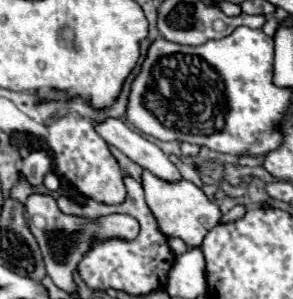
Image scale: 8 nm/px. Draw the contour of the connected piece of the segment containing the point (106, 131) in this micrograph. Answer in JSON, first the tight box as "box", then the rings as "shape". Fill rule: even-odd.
{"box":[94,117,180,181],"shape":[[[108,117],[100,123],[94,123],[94,129],[106,143],[118,147],[124,155],[128,155],[140,167],[152,171],[156,177],[168,179],[168,181],[180,179],[180,173],[170,163],[170,159],[152,141],[144,139],[140,133],[130,129],[130,125],[126,125],[126,121]]]}

